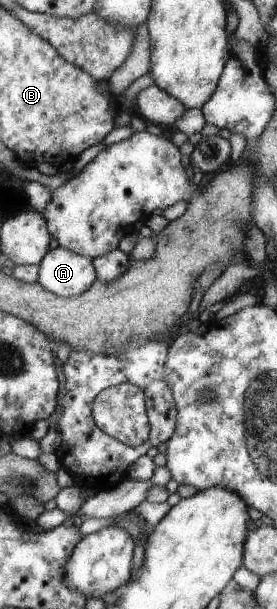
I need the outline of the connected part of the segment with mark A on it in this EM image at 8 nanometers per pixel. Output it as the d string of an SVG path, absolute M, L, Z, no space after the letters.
M56 247L38 263L37 282L56 296L80 294L96 279L90 258Z

